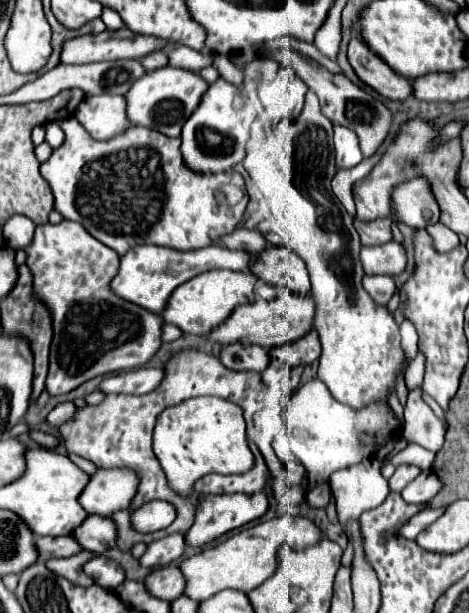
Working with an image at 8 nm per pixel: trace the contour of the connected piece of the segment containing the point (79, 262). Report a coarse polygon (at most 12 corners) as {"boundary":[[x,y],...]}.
{"boundary":[[84,225],[24,249],[54,317],[48,395],[142,367],[162,319],[110,291],[118,253]]}

